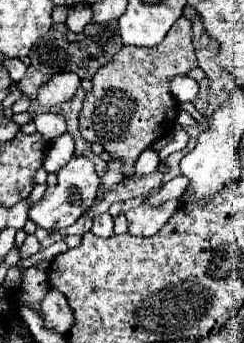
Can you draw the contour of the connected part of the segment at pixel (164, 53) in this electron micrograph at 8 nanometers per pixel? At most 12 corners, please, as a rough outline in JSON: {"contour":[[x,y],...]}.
{"contour":[[180,17],[156,47],[124,45],[92,79],[80,133],[134,177],[170,133],[170,77],[198,67]]}

